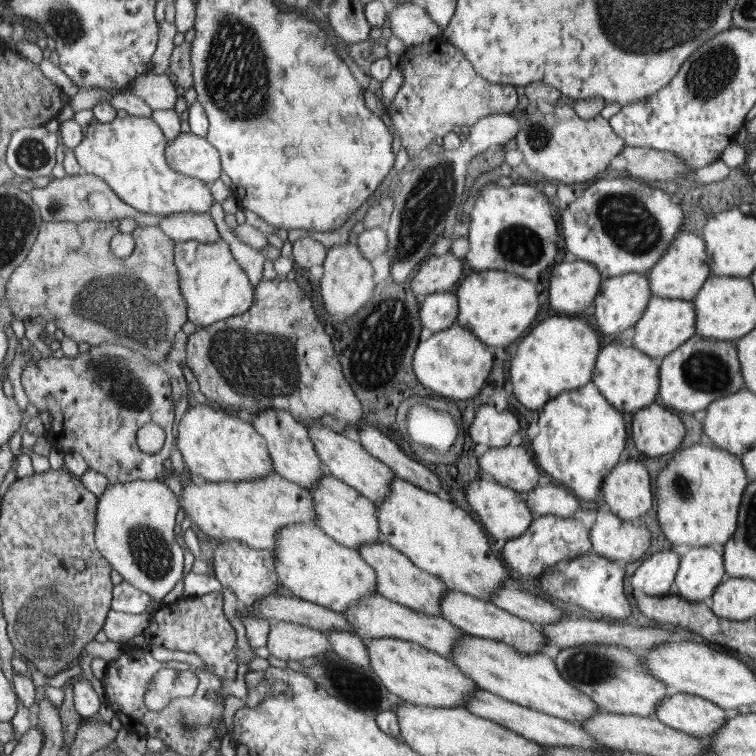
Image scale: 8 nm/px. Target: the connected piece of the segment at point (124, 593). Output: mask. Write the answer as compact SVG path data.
M124 580L115 586L114 599L111 601L111 610L128 614L152 613L161 606L162 604L156 603L150 595Z

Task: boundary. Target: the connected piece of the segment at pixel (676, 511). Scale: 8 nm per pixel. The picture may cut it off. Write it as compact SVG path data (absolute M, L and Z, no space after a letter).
M704 442L680 450L656 479L656 500L658 500L656 514L664 536L676 545L685 544L690 547L713 545L721 548L736 533L739 506L749 483L740 456L721 454L721 448L704 445Z

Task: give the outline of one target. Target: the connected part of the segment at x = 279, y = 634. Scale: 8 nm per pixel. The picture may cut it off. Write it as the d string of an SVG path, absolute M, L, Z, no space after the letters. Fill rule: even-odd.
M289 622L272 624L267 647L272 656L290 662L293 666L302 658L315 657L332 650L323 631Z

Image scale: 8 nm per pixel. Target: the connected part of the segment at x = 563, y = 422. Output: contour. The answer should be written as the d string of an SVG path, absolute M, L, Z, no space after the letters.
M594 383L574 391L563 391L538 414L539 433L530 440L537 464L553 482L580 498L594 500L598 492L602 493L604 479L614 469L626 446L624 419Z

